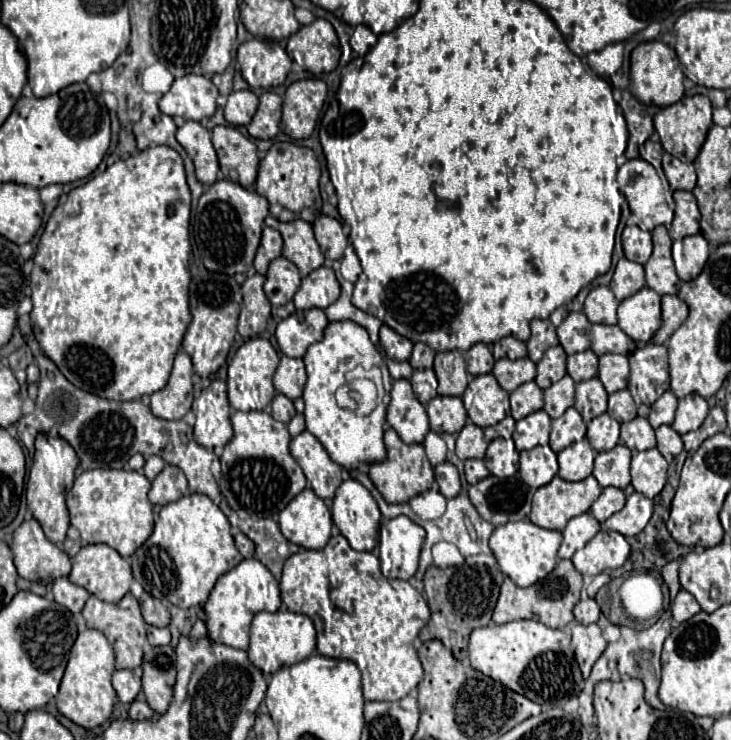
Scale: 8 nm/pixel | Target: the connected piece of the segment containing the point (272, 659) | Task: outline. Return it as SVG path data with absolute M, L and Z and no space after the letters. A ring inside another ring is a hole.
M279 610L279 612L259 612L253 618L251 632L249 632L249 660L265 674L271 676L283 666L297 664L299 660L305 660L315 652L315 628L309 616L305 614L295 614L289 610Z

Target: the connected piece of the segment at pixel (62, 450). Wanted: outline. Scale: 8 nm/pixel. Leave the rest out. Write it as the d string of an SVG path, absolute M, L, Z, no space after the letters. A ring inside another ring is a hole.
M39 434L35 440L35 458L33 466L29 472L29 482L27 482L27 508L31 510L33 518L41 524L45 536L61 546L69 528L69 514L65 506L65 494L67 488L71 488L73 478L75 478L75 468L79 466L79 458L75 456L75 450L59 436L47 436Z

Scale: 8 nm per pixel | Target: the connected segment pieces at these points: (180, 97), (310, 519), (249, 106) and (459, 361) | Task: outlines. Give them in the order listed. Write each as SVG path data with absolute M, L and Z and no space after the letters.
M187 74L177 78L169 92L159 100L159 110L167 116L181 116L185 120L203 120L215 114L219 90L209 76Z
M305 488L279 514L279 528L289 542L319 550L331 538L333 520L327 504L311 488Z
M251 90L231 92L225 104L225 120L233 126L247 126L257 112L257 96Z
M458 350L444 351L435 356L433 369L439 380L441 396L461 396L469 384L469 374L465 368L465 360Z

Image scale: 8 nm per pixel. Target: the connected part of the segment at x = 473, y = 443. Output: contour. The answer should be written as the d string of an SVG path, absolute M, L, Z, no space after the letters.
M467 422L463 430L457 434L457 456L461 460L467 458L483 458L487 450L487 442L483 438L483 428Z

